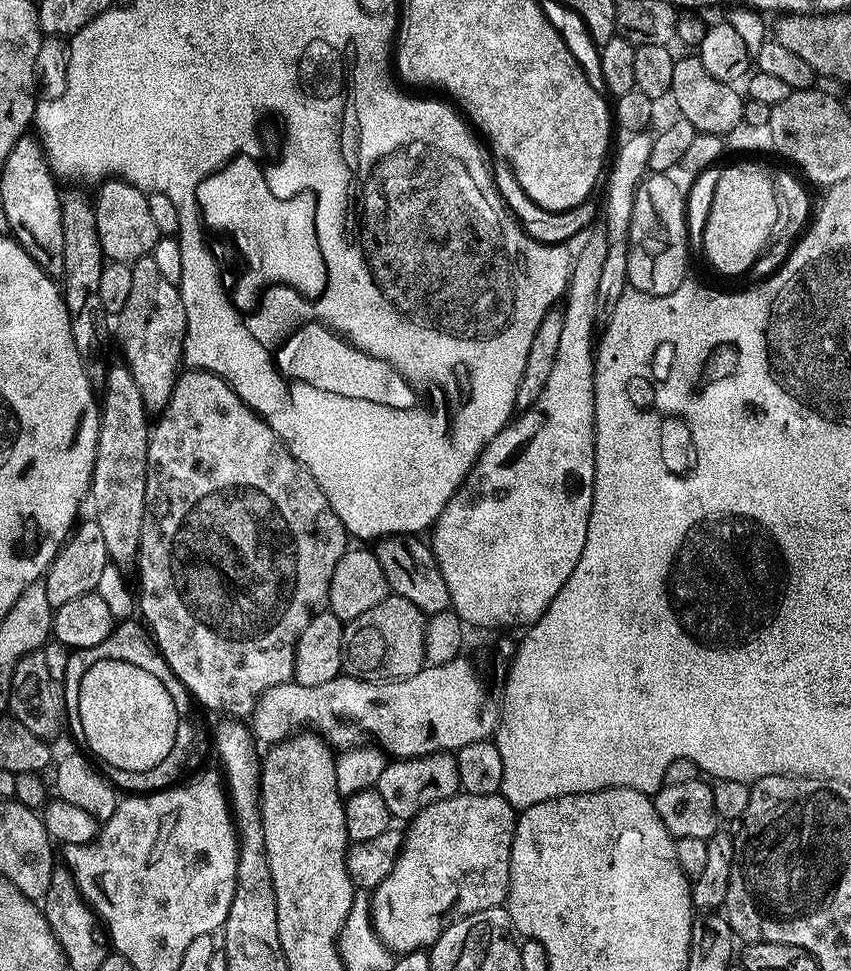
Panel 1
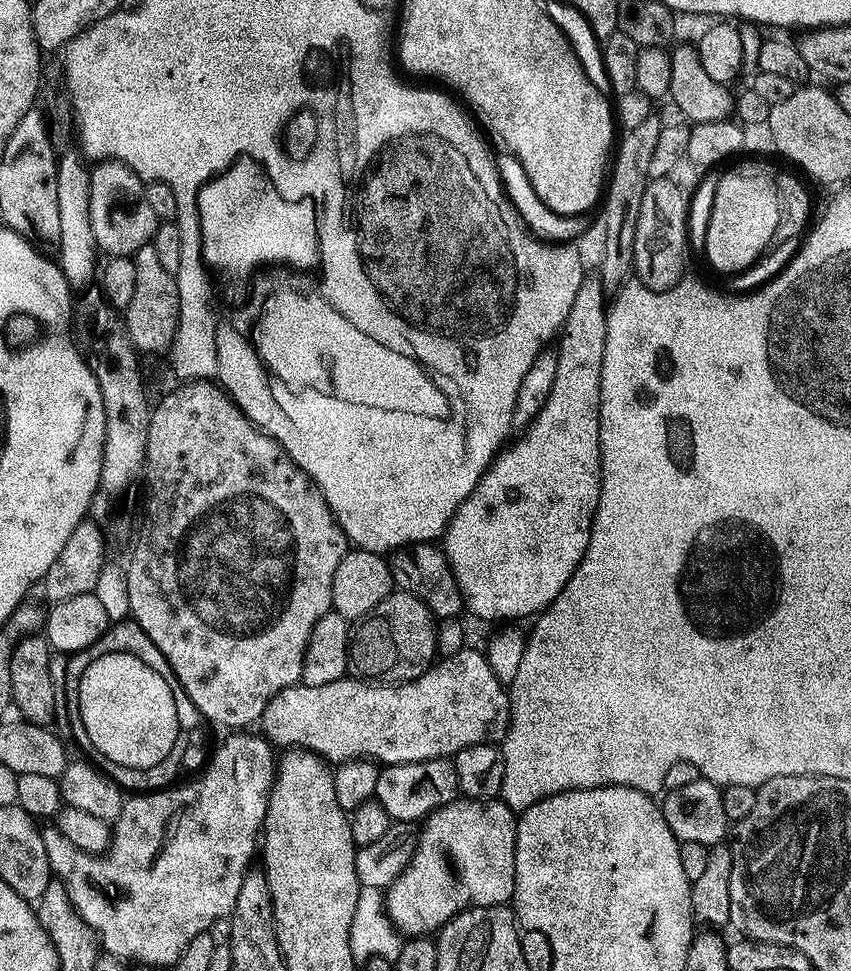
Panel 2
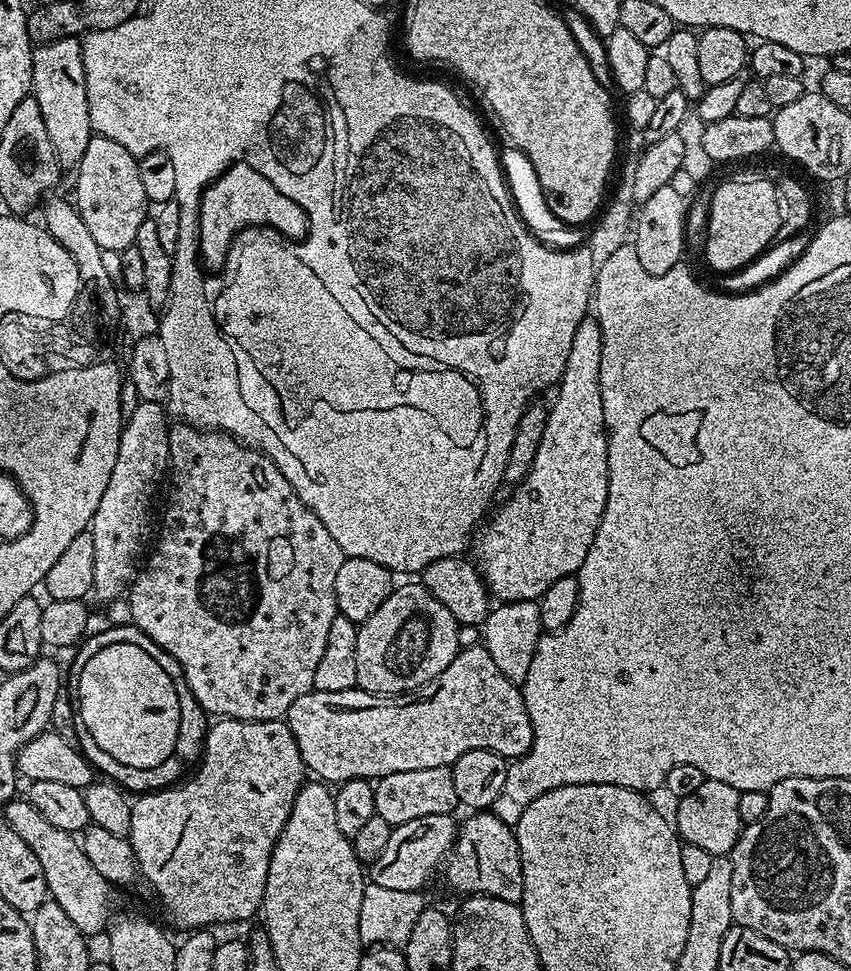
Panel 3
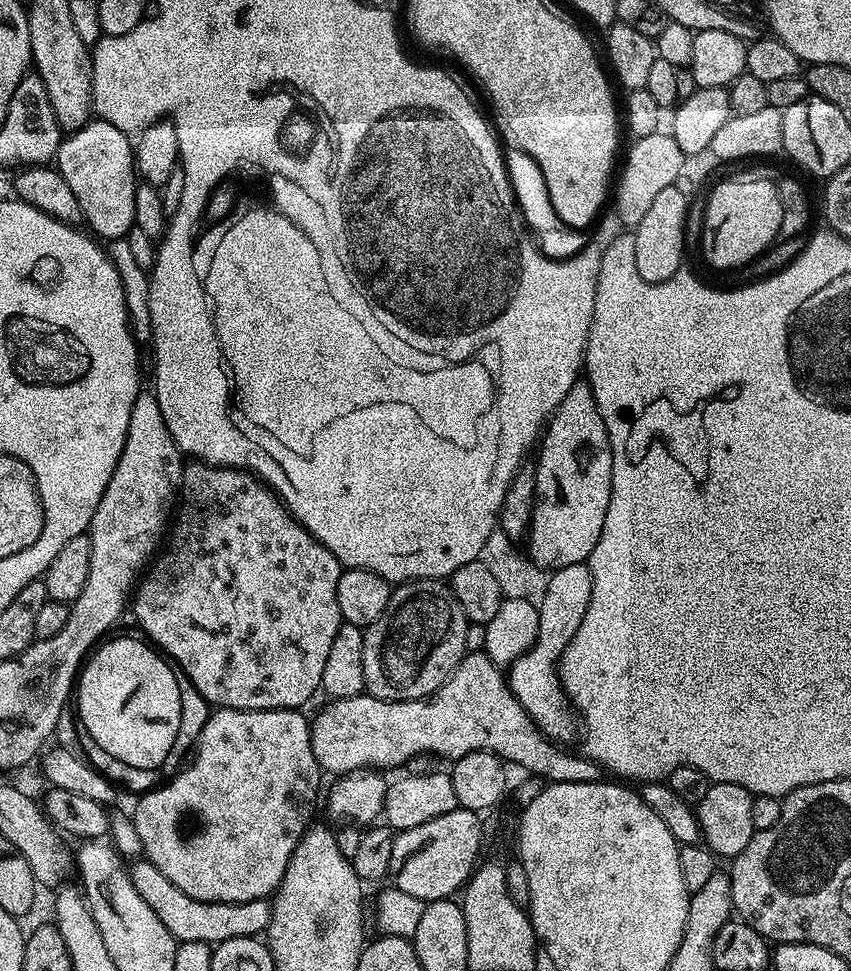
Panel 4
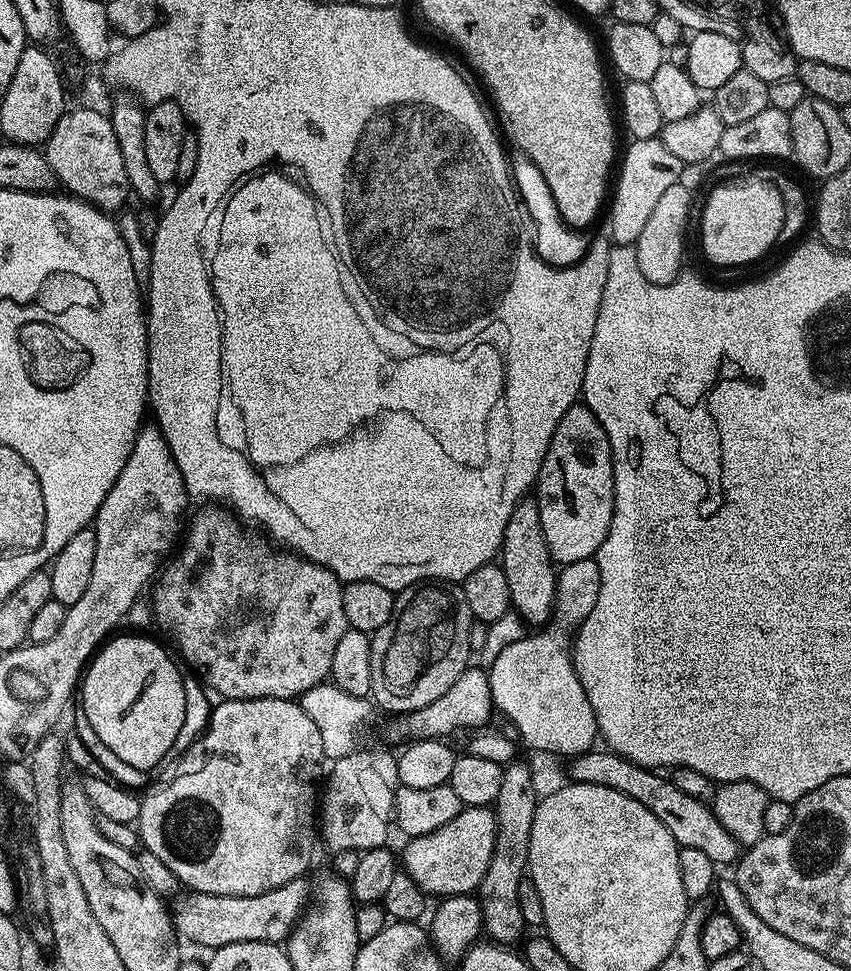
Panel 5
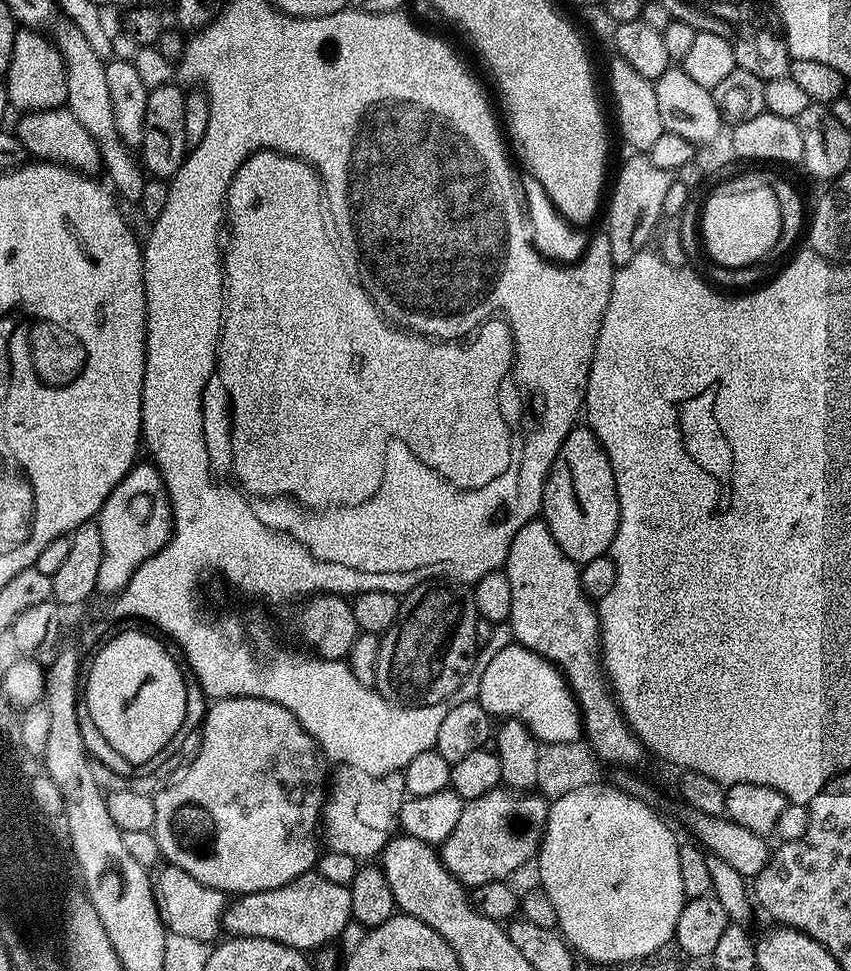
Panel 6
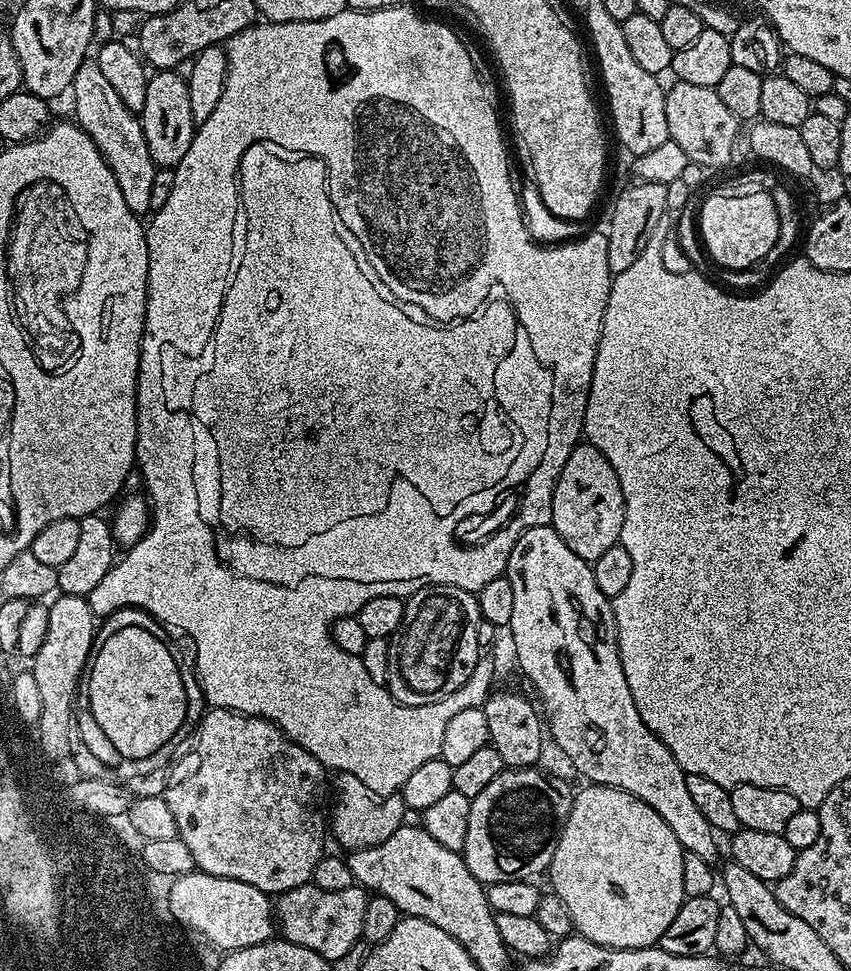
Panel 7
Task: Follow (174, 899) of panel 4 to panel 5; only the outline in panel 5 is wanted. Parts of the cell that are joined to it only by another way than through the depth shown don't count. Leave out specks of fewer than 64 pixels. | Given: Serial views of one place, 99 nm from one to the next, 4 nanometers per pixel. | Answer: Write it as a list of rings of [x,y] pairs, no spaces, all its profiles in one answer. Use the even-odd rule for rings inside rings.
[[[307,879],[291,880],[277,889],[268,893],[254,894],[253,897],[234,897],[226,894],[199,894],[193,893],[176,910],[174,910],[173,924],[176,925],[177,933],[185,941],[192,940],[194,943],[215,950],[222,946],[230,946],[234,942],[266,942],[267,944],[280,944],[287,941],[301,916],[304,915],[310,904],[310,884]]]

